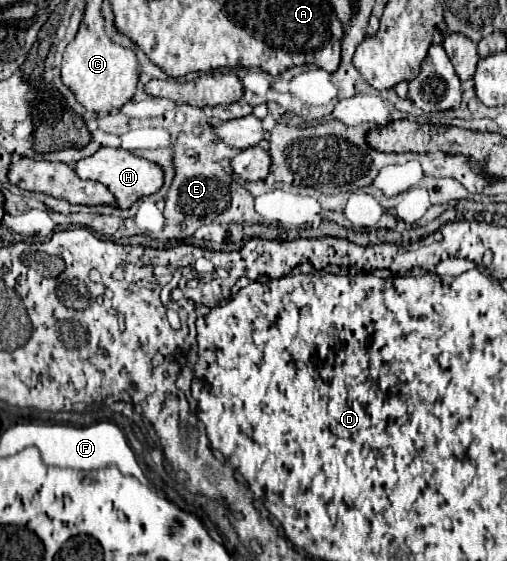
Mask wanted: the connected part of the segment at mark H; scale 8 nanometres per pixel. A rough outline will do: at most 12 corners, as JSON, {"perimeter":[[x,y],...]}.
{"perimeter":[[98,149],[76,163],[104,183],[120,209],[164,185],[164,169],[126,149]]}

